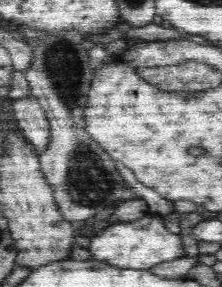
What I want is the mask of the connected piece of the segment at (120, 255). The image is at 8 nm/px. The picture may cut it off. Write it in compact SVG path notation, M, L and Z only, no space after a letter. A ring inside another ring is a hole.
M147 213L137 220L111 224L91 236L88 248L91 256L99 262L107 262L119 268L141 268L149 270L155 264L171 262L187 256L183 242L178 234L165 227L165 221L159 213Z

